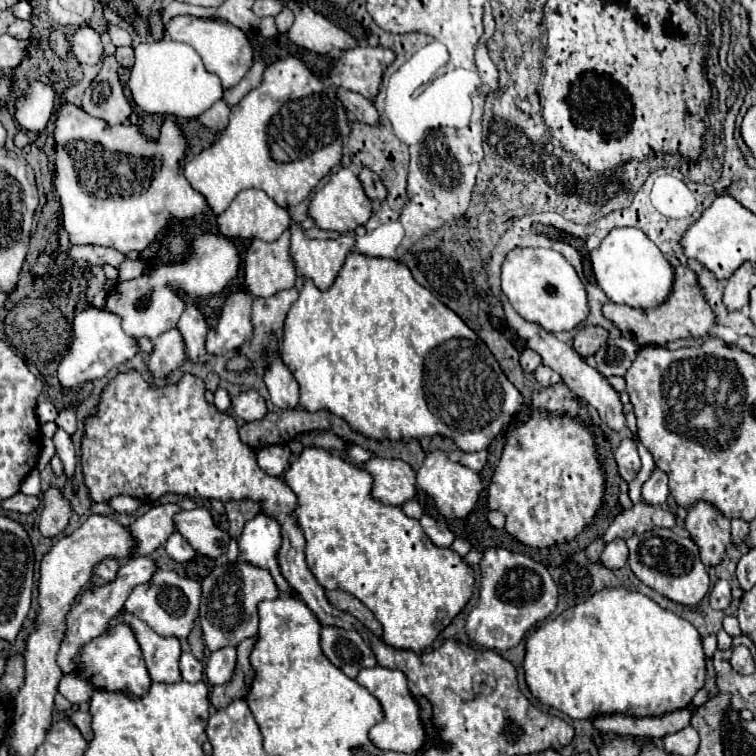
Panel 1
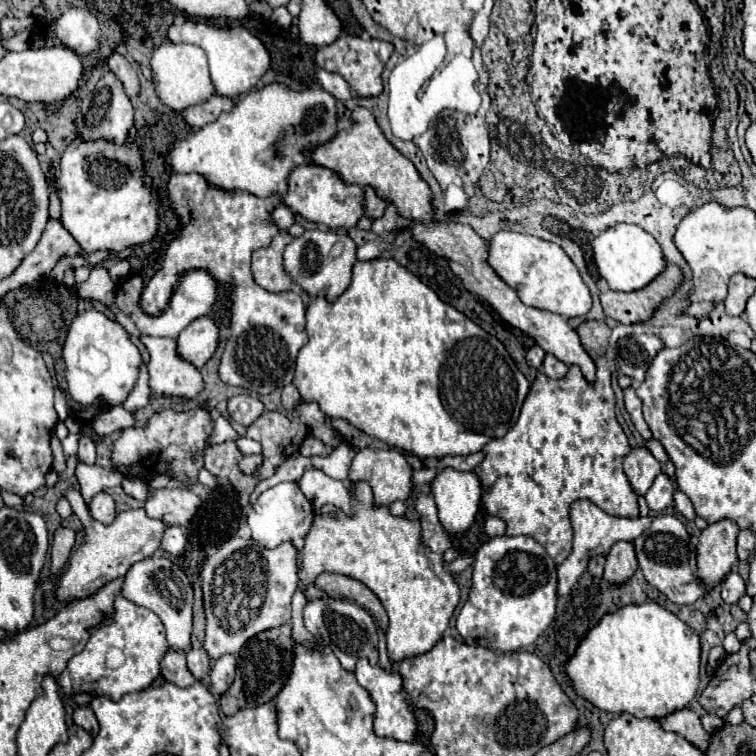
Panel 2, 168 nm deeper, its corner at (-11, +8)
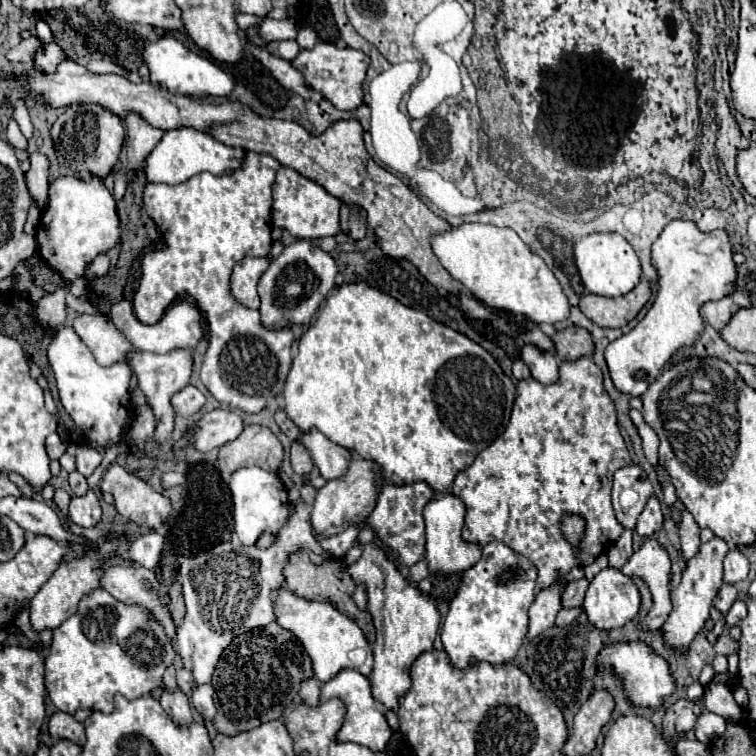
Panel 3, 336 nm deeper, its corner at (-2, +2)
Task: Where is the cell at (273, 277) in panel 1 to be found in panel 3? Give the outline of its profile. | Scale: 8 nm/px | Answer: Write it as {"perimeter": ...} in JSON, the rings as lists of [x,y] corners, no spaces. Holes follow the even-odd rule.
{"perimeter":[[[244,258],[234,266],[230,278],[230,292],[236,298],[236,302],[240,302],[246,308],[260,306],[256,284],[262,272],[268,268],[268,264],[268,258]]]}

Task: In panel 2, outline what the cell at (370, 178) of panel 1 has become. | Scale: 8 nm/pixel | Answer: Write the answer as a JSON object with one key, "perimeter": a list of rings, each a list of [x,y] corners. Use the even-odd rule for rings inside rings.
{"perimeter":[[[367,186],[365,188],[365,216],[379,218],[379,216],[383,216],[385,208],[387,208],[387,200],[377,196],[377,192],[371,186]]]}

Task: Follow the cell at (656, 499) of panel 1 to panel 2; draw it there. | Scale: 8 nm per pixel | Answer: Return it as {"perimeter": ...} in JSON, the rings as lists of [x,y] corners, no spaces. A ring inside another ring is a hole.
{"perimeter":[[[659,474],[653,482],[653,486],[647,490],[645,498],[647,498],[647,506],[653,512],[661,512],[665,510],[671,502],[673,502],[673,492],[675,492],[675,484],[667,474]]]}

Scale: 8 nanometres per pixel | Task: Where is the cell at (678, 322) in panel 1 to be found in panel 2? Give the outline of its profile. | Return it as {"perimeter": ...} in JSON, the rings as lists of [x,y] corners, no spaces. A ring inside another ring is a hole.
{"perimeter":[[[667,264],[667,268],[647,286],[635,292],[615,292],[607,290],[601,294],[603,310],[609,318],[633,326],[649,320],[653,312],[669,300],[681,286],[683,272],[677,264]]]}

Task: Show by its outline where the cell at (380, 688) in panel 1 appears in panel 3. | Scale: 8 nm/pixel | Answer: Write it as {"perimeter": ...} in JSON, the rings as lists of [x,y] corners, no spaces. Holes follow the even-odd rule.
{"perimeter":[[[342,670],[336,678],[328,680],[320,688],[320,702],[326,702],[330,698],[338,698],[346,706],[346,716],[344,716],[344,722],[342,722],[338,734],[336,734],[336,742],[354,742],[354,744],[366,746],[374,752],[382,752],[386,748],[386,744],[392,736],[392,730],[386,722],[386,716],[380,712],[382,706],[372,698],[370,682],[366,676],[358,674],[356,670]]]}

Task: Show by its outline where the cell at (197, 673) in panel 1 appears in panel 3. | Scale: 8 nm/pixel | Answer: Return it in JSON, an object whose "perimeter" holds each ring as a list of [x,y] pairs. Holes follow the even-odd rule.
{"perimeter":[[[180,668],[180,670],[176,672],[176,680],[178,680],[178,686],[180,686],[180,690],[182,690],[182,692],[186,692],[186,694],[190,694],[190,692],[192,692],[194,680],[192,680],[192,674],[190,674],[188,670]]]}

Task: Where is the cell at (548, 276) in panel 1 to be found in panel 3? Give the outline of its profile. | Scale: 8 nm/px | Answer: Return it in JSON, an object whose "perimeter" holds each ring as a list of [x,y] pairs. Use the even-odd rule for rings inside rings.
{"perimeter":[[[464,222],[448,232],[436,234],[432,238],[431,246],[434,254],[438,254],[440,262],[450,268],[450,274],[470,290],[468,303],[464,294],[459,295],[461,310],[467,318],[487,322],[511,338],[514,338],[519,330],[509,325],[506,319],[497,313],[498,310],[512,316],[526,316],[526,322],[532,324],[556,324],[568,318],[568,298],[562,292],[558,280],[544,264],[544,260],[538,254],[530,252],[512,228]]]}

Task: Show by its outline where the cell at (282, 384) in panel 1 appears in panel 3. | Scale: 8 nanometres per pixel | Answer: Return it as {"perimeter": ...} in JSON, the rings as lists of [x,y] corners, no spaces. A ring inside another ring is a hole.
{"perimeter":[[[310,430],[308,434],[302,434],[300,442],[310,452],[310,456],[324,480],[342,478],[346,474],[348,464],[352,462],[352,454],[346,448],[330,442],[318,430]]]}

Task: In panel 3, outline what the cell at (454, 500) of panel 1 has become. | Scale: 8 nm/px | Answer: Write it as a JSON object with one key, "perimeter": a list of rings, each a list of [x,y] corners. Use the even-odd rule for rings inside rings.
{"perimeter":[[[438,494],[426,504],[426,508],[424,508],[426,562],[428,562],[428,568],[432,574],[452,576],[452,574],[468,570],[470,566],[474,566],[474,562],[478,562],[480,548],[464,542],[460,536],[460,530],[464,526],[464,514],[466,514],[466,508],[464,508],[462,500],[458,500],[452,494]]]}

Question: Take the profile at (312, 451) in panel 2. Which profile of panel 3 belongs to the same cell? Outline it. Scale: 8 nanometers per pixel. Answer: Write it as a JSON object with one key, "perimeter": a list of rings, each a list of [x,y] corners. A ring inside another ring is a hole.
{"perimeter":[[[294,440],[290,444],[290,464],[292,464],[292,470],[298,476],[308,476],[314,470],[314,464],[310,460],[310,454],[302,446],[302,442],[298,442],[298,440]]]}

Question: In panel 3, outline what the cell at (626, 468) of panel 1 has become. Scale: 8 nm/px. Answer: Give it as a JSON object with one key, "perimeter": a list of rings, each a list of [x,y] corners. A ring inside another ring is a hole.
{"perimeter":[[[630,464],[620,468],[614,474],[614,486],[612,486],[612,504],[614,504],[616,520],[624,528],[634,530],[636,518],[640,516],[652,494],[654,488],[640,466]]]}

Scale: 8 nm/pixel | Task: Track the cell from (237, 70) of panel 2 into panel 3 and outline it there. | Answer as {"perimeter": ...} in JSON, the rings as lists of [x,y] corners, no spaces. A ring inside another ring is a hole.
{"perimeter":[[[162,36],[146,50],[142,52],[142,62],[150,70],[150,82],[158,84],[170,92],[176,94],[188,94],[194,98],[208,98],[208,96],[228,96],[234,90],[234,78],[232,74],[224,72],[216,62],[212,62],[206,56],[194,54],[188,48],[184,48],[182,42],[178,42],[172,36]]]}

